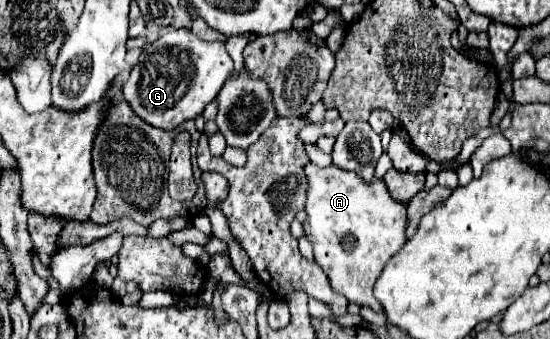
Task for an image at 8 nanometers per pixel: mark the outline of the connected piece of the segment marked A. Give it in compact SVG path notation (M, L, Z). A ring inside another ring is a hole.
M309 162L303 170L309 184L305 202L307 220L303 222L303 230L313 244L315 262L323 268L337 294L343 294L349 302L359 306L383 312L381 304L373 296L373 284L387 260L407 242L405 204L395 202L389 196L383 180L373 178L371 182L363 182L359 174L339 170L333 164L319 168Z

